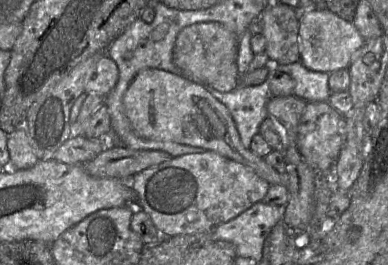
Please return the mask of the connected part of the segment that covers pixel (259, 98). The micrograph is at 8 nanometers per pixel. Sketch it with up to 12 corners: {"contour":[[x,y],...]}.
{"contour":[[269,81],[220,92],[229,110],[242,144],[250,148],[269,116]]}

